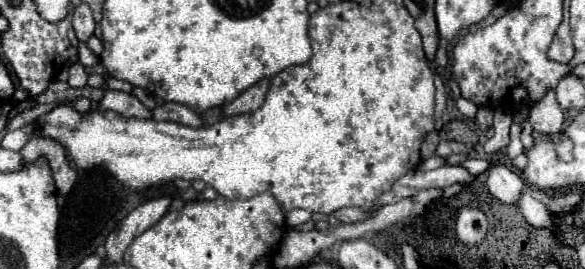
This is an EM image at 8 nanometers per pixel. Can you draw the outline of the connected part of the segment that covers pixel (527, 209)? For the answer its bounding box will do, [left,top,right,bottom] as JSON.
[516,190,552,228]

